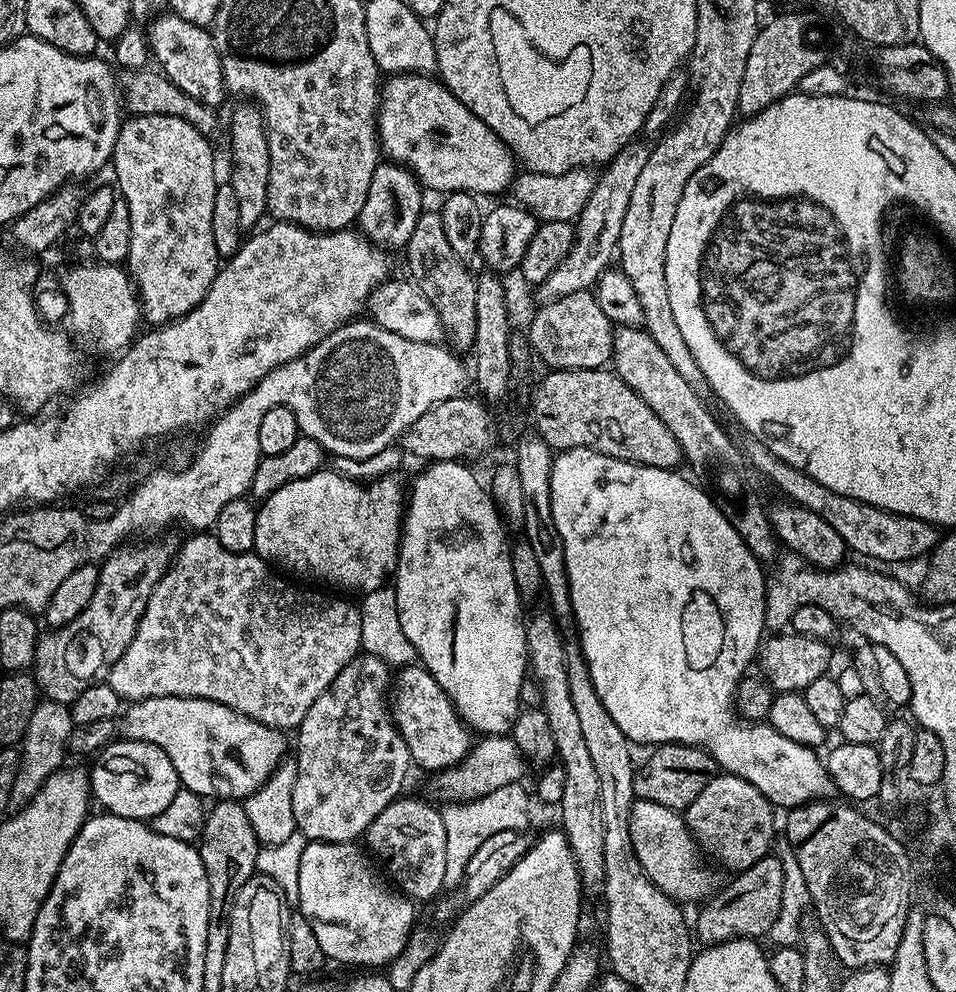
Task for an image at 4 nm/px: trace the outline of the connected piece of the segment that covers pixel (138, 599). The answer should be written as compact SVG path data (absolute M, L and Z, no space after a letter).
M128 542L116 549L107 560L103 561L100 573L100 585L96 588L94 598L90 598L88 608L78 614L68 624L60 628L52 628L41 635L36 651L34 675L43 695L59 704L72 705L82 694L82 690L90 690L90 686L105 683L112 668L122 658L122 654L130 646L136 628L140 625L140 617L144 615L144 607L156 589L157 573L152 573L152 564L148 561L148 552L139 548L139 543Z

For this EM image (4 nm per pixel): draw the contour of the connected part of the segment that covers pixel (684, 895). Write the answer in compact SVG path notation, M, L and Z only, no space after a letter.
M636 799L630 810L628 825L630 840L634 842L634 854L638 854L638 862L642 862L646 878L650 878L658 890L684 906L689 906L695 900L707 901L717 891L716 872L700 861L702 849L688 829L687 819L677 809Z

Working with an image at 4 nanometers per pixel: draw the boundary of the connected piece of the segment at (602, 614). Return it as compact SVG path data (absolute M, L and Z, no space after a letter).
M565 448L552 461L552 511L558 514L560 537L564 539L564 561L568 571L568 582L572 594L572 616L584 624L592 624L578 637L578 643L584 653L584 661L592 672L594 690L602 698L602 706L618 722L629 741L637 745L659 746L662 744L695 744L707 748L708 753L716 759L717 765L727 775L746 778L777 809L791 810L802 804L811 804L817 798L828 798L833 795L834 785L828 777L825 761L820 760L817 749L807 748L798 742L790 742L778 732L747 732L742 725L736 724L738 712L734 707L736 689L749 671L748 663L757 659L762 647L762 637L766 632L764 623L764 595L766 594L766 571L760 560L751 552L750 544L739 536L731 519L725 514L702 489L699 483L693 482L687 475L679 476L679 471L670 468L655 468L645 464L635 464L629 460L619 460L589 448Z

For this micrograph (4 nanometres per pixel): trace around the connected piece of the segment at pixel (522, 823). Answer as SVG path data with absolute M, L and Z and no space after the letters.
M523 783L510 786L498 786L477 800L448 802L442 808L442 822L446 822L446 876L445 885L456 886L464 879L464 871L478 851L478 846L490 838L490 834L499 832L519 832L527 829L528 792Z

